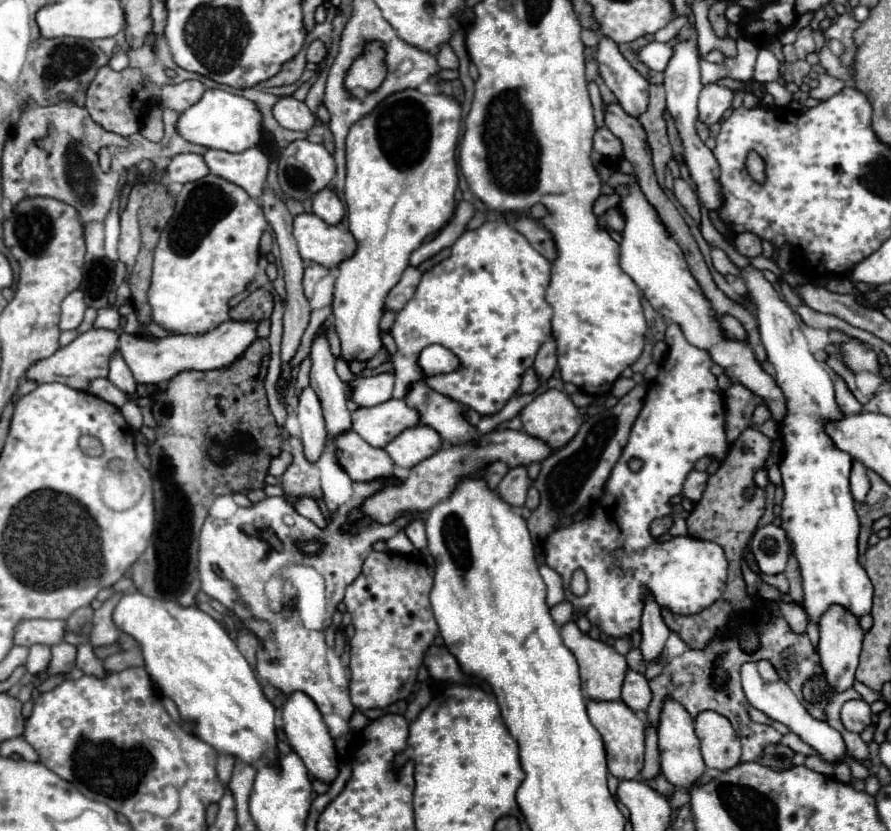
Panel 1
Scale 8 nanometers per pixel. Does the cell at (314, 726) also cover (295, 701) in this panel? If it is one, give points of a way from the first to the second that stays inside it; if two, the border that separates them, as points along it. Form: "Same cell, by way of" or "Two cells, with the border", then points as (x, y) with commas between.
Same cell, by way of (307, 714)

